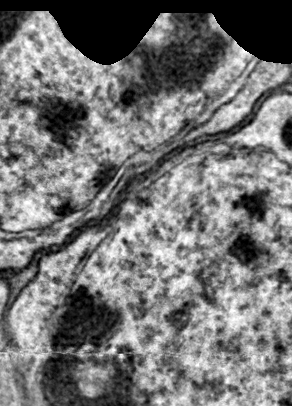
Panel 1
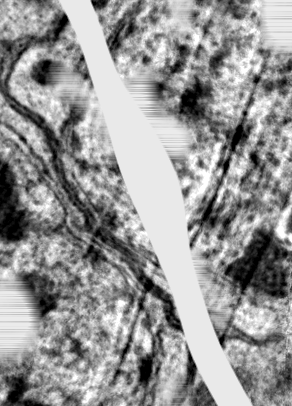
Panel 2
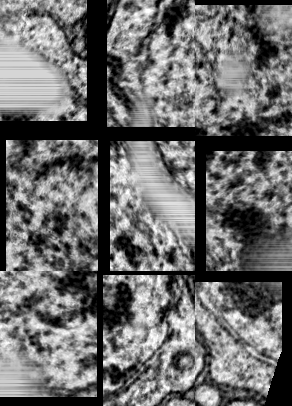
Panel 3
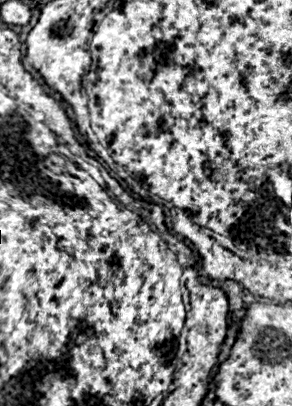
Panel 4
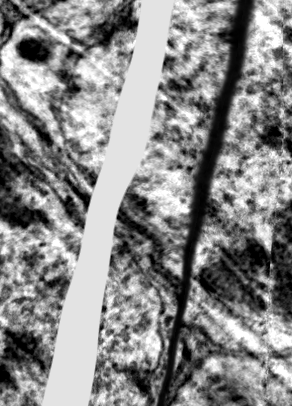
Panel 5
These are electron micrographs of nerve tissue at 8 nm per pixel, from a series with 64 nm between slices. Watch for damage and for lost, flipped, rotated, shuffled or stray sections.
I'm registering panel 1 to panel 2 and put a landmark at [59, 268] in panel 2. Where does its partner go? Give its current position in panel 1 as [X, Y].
[92, 146]

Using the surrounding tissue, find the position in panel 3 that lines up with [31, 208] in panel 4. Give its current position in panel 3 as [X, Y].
[281, 213]

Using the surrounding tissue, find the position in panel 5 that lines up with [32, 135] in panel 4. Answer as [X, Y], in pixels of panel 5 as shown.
[4, 144]

